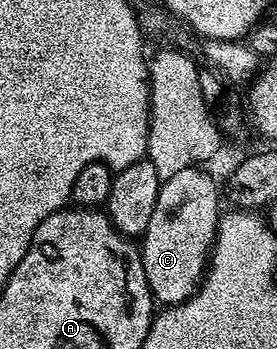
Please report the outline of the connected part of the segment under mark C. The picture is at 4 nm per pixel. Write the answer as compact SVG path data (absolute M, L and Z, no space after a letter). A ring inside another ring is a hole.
M192 167L160 183L157 205L141 237L142 268L152 297L163 306L180 304L196 291L206 272L218 228L221 207L214 180L200 167Z

